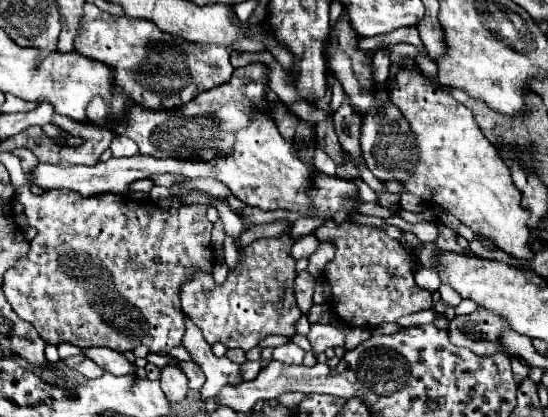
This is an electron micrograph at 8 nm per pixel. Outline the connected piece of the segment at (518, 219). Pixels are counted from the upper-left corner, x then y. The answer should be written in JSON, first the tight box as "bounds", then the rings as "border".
{"bounds":[388,69,532,261],"border":[[[408,69],[398,71],[396,85],[392,85],[388,89],[388,93],[390,93],[390,101],[400,109],[402,117],[410,123],[410,129],[416,135],[416,147],[418,147],[418,163],[414,165],[414,175],[400,181],[404,191],[416,195],[426,205],[438,205],[446,213],[452,213],[474,233],[478,233],[486,239],[492,239],[508,255],[526,259],[526,261],[532,259],[532,249],[528,243],[530,229],[526,229],[526,221],[528,221],[530,213],[526,209],[522,209],[520,193],[518,193],[518,189],[514,189],[514,183],[510,181],[510,171],[498,157],[498,151],[482,135],[480,127],[474,125],[472,111],[468,107],[464,107],[462,103],[458,103],[444,89],[436,89],[418,71],[408,71]]]}

